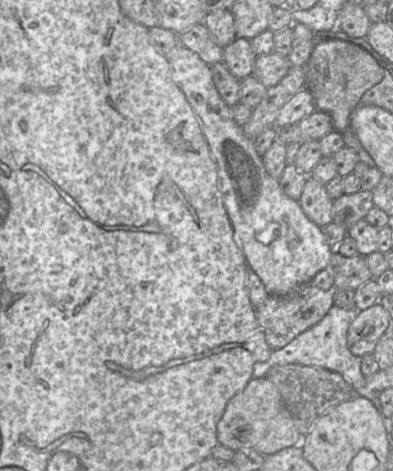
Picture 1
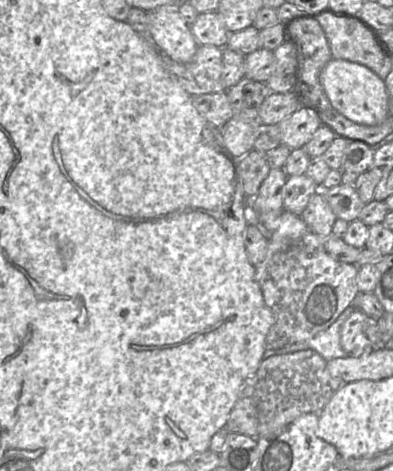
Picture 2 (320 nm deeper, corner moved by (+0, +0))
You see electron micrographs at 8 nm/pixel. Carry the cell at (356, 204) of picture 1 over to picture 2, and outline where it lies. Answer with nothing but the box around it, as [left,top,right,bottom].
[321,184,365,223]

